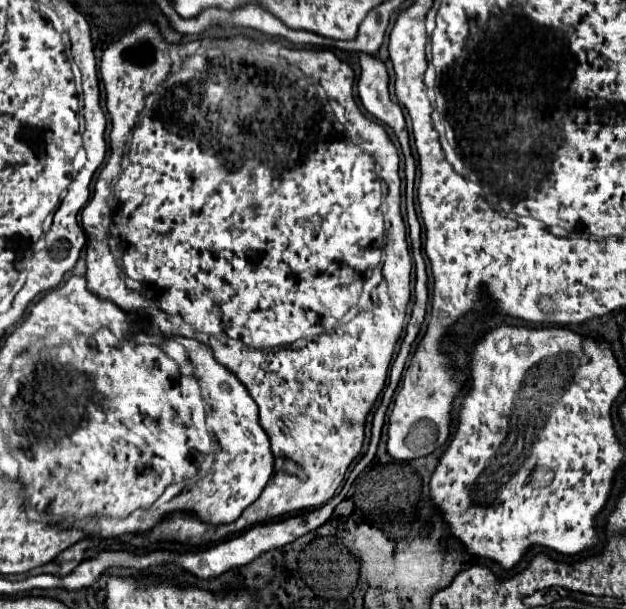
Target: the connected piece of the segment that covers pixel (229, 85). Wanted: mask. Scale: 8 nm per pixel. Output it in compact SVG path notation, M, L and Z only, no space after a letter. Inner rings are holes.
M140 21L138 25L134 25L130 31L126 31L122 37L118 37L118 39L112 39L110 43L108 43L108 47L104 49L104 53L102 53L102 63L100 63L100 75L102 75L102 83L104 83L104 89L106 89L106 111L108 111L108 115L110 115L110 119L112 119L112 131L110 131L110 147L114 149L114 155L112 155L112 159L108 159L108 167L104 167L102 171L100 171L100 175L102 175L102 181L98 183L98 199L92 203L88 203L86 207L84 207L84 211L82 211L82 225L84 225L84 231L86 231L86 235L88 235L88 247L86 247L86 267L88 267L88 271L86 271L86 281L88 281L88 289L94 293L94 295L98 295L100 299L110 299L110 301L114 301L118 307L122 307L128 315L136 315L136 321L134 321L134 333L138 333L138 331L144 331L144 323L148 323L148 333L152 333L152 335L166 335L166 337L176 337L176 335L182 335L182 337L192 337L192 339L198 339L200 343L206 343L212 351L214 351L214 359L218 359L218 363L222 363L222 365L226 365L228 367L228 371L232 371L240 381L242 381L242 385L248 389L248 393L250 393L250 397L256 401L256 403L260 403L260 423L262 423L262 429L270 435L270 449L272 449L272 453L274 453L274 475L270 477L270 483L264 487L264 491L262 491L262 495L234 521L234 523L226 523L226 525L208 525L208 523L202 523L202 519L198 519L194 513L170 513L164 521L160 521L154 529L150 529L150 531L146 531L146 533L142 533L144 537L126 537L126 535L122 535L119 538L111 538L102 540L98 535L84 535L74 547L68 547L66 551L62 551L62 555L58 555L58 559L54 559L54 563L46 563L46 565L42 565L42 567L38 567L38 569L34 569L34 571L30 571L30 573L26 573L26 575L38 575L38 573L54 573L54 575L66 575L66 573L70 573L82 559L86 559L86 547L92 547L97 545L104 545L110 546L111 544L122 542L128 543L128 545L132 545L132 547L150 547L150 543L162 543L162 541L182 541L182 543L194 543L194 545L206 545L206 543L214 543L214 541L220 541L222 537L228 537L228 535L234 535L234 533L238 533L238 531L242 531L242 529L246 529L246 527L250 527L250 525L254 525L254 523L260 523L260 521L270 521L270 519L274 519L274 517L280 517L280 515L286 515L286 513L292 513L292 511L300 511L300 509L310 509L310 507L320 507L320 505L324 505L324 503L328 503L332 497L334 497L334 493L336 493L336 489L338 489L338 485L342 483L342 479L344 479L344 475L346 475L346 471L348 471L348 467L350 467L350 463L360 455L360 451L362 451L362 447L364 447L364 427L366 427L366 417L368 417L368 413L370 413L370 409L374 407L374 403L376 403L376 399L378 399L378 395L380 395L380 391L382 391L382 387L384 387L384 383L386 383L386 375L388 375L388 365L390 365L390 359L392 359L392 353L394 353L394 347L396 347L396 343L398 343L398 339L400 339L400 333L402 333L402 327L404 327L404 317L406 317L406 307L408 307L408 301L410 301L410 269L412 269L412 259L410 259L410 250L409 244L407 242L406 237L406 227L404 227L404 221L402 221L402 213L400 213L400 175L398 175L398 169L400 169L400 151L396 149L396 145L392 143L392 139L390 139L390 135L386 133L386 129L380 125L380 123L376 123L376 121L372 121L372 119L366 119L364 117L364 113L358 109L358 103L356 103L356 99L354 99L354 71L352 71L352 67L348 65L348 63L342 63L330 49L320 49L320 48L288 48L284 47L284 45L280 41L276 41L273 39L266 39L260 43L260 41L255 41L249 36L244 34L234 35L234 37L224 37L224 39L212 39L212 37L206 37L206 39L198 39L198 41L194 41L194 43L168 43L168 41L164 41L164 37L160 35L160 29L158 29L158 25L156 23L152 23L152 21ZM294 65L298 65L298 69L302 69L308 77L312 77L314 81L318 81L324 89L326 89L326 93L328 93L328 97L336 97L336 101L346 109L346 119L350 121L350 125L352 125L352 129L356 129L358 133L360 133L360 137L362 137L362 141L364 143L368 143L369 149L363 149L360 145L356 145L354 143L354 139L350 139L346 133L344 133L344 125L340 123L340 121L336 121L336 117L334 117L334 113L330 111L330 107L328 107L328 99L322 95L322 91L320 91L320 87L318 87L318 83L308 83L310 79L308 77L296 77L294 73L292 73L291 69L293 69ZM162 85L162 91L168 87L168 91L174 91L174 101L170 101L170 111L152 111L150 113L150 117L142 117L142 121L138 121L138 115L140 115L140 101L144 103L144 99L148 97L148 95L152 95L152 93L156 93L156 89ZM278 87L286 87L286 119L282 119L282 95L278 95ZM132 131L132 139L130 139L130 151L128 151L128 157L130 157L130 161L128 161L128 167L122 171L122 175L120 175L120 161L122 161L122 153L124 153L124 145L126 145L126 139L128 139L128 133ZM120 175L120 179L116 181L116 185L114 185L114 199L116 199L116 209L114 209L114 215L112 215L112 227L110 227L110 233L112 235L116 235L118 237L118 241L120 241L120 245L122 245L122 251L118 249L120 245L114 245L114 243L110 243L110 237L108 237L108 233L104 231L104 227L102 227L102 211L104 211L104 207L106 207L106 199L108 199L108 195L110 195L110 187L112 187L112 179L114 177L118 177ZM128 277L132 279L132 281L136 281L136 283L140 283L140 289L134 289L132 285L132 281L128 281ZM298 339L310 339L310 341L306 341L306 347L298 347L298 351L294 351L294 349L290 349L290 347L286 347L286 345L292 345L294 341L298 341ZM282 457L290 457L290 459L294 459L296 463L298 463L298 467L300 467L300 471L294 471L294 473L288 473L288 471L284 471L284 459Z

